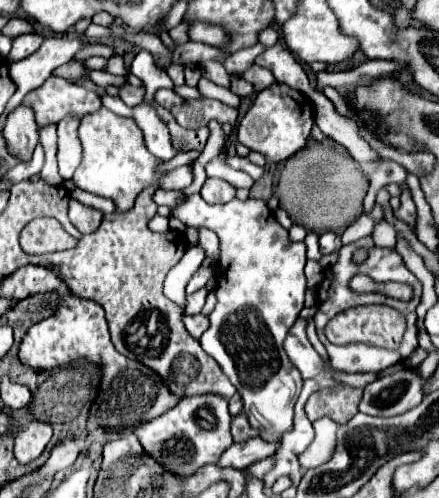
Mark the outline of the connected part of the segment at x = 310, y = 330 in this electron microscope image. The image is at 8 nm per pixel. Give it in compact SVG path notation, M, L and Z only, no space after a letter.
M308 318L308 324L306 324L306 334L308 334L308 340L310 340L310 344L314 346L314 350L324 358L324 362L328 362L328 354L326 354L326 348L322 346L322 342L318 340L318 336L316 336L316 330L314 330L314 320L312 318Z

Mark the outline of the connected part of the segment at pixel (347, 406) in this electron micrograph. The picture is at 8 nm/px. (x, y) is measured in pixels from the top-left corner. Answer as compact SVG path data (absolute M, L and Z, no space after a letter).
M332 388L320 390L306 402L306 414L314 422L318 418L332 418L336 424L346 424L358 414L358 404L362 400L362 388Z

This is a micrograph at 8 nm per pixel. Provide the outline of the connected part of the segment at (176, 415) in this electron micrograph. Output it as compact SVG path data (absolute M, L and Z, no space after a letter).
M214 394L184 398L172 410L136 428L134 434L146 454L150 454L166 472L180 478L188 478L208 464L218 464L222 452L234 442L230 434L228 400Z

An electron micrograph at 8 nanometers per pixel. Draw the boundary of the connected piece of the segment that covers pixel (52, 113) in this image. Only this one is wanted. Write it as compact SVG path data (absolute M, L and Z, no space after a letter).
M48 78L44 84L28 92L22 106L34 110L34 118L40 128L50 124L58 124L66 116L82 118L86 114L98 112L102 108L102 100L98 94L68 82L64 78Z

